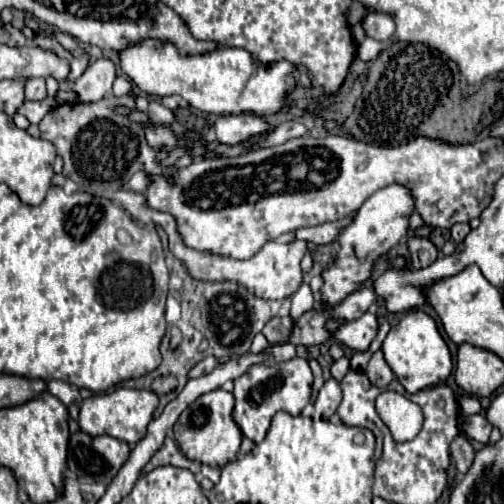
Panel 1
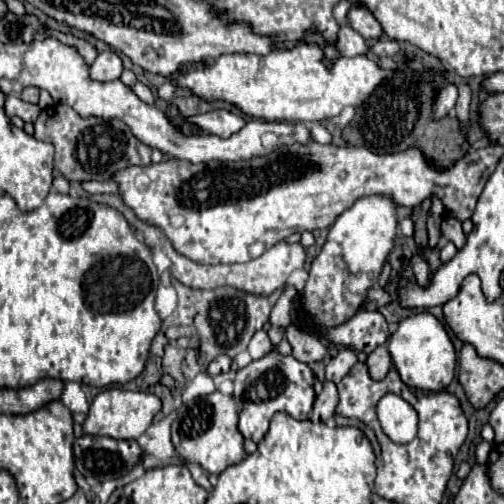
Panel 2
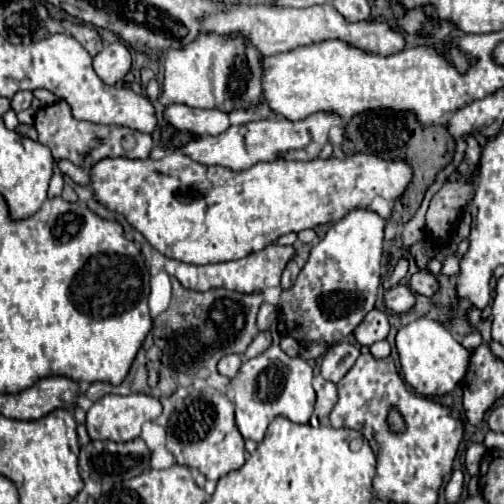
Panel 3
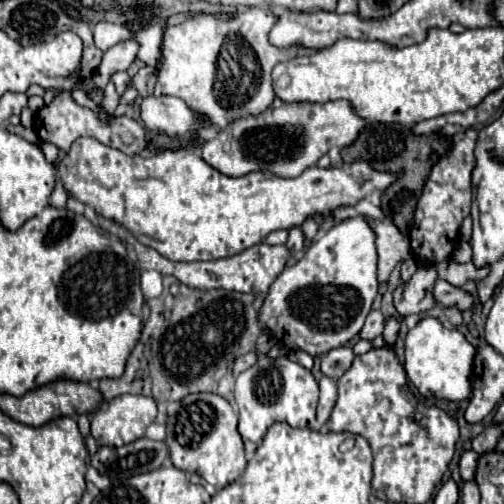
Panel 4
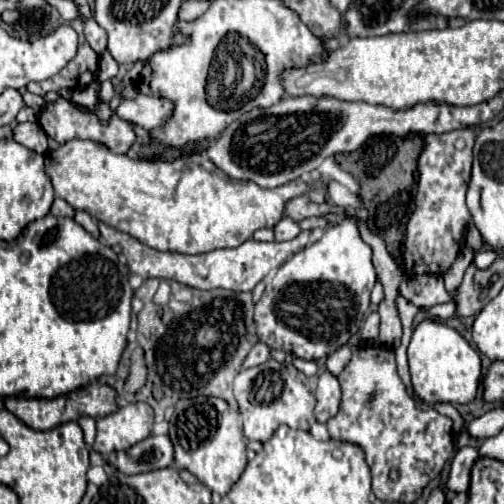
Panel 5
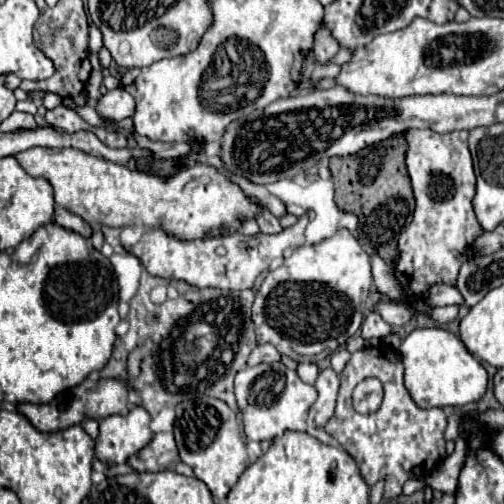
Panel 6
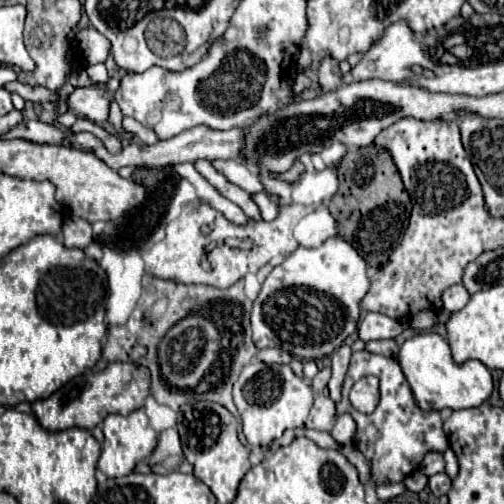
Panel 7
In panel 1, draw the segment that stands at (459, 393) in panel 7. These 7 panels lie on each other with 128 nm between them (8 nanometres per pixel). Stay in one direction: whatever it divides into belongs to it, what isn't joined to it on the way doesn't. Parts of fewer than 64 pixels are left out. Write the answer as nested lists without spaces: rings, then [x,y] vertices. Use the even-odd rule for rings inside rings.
[[[422,310],[406,312],[400,318],[400,322],[390,328],[390,332],[388,332],[388,336],[382,344],[382,352],[384,352],[386,362],[392,368],[392,372],[396,374],[400,384],[410,394],[414,394],[422,388],[446,382],[446,378],[452,372],[450,350],[448,350],[444,338],[440,336],[440,332],[436,328],[436,322]]]

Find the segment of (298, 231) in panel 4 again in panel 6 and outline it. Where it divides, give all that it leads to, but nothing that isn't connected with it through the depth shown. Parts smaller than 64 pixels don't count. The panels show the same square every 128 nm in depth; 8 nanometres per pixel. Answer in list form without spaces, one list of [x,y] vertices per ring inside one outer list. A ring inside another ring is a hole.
[[[262,210],[256,214],[256,222],[260,226],[260,230],[264,234],[278,234],[282,230],[282,226],[278,224],[278,218],[274,214],[270,214],[268,210]]]

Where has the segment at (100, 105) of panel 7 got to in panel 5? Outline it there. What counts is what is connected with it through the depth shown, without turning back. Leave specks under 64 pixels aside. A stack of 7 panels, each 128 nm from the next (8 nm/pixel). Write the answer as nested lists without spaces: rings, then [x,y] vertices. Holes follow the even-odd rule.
[[[138,94],[132,100],[122,100],[116,108],[116,116],[128,120],[130,124],[138,124],[144,130],[160,128],[162,122],[172,114],[172,104],[164,98]]]

